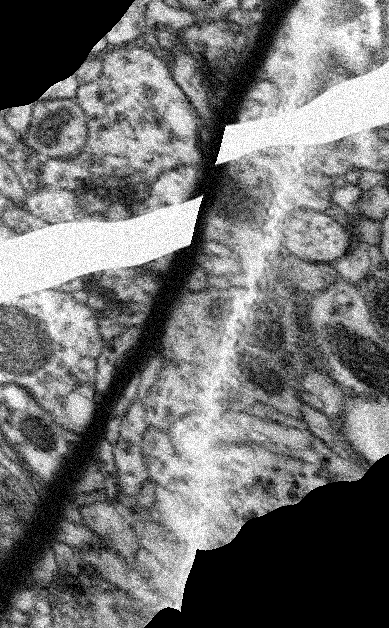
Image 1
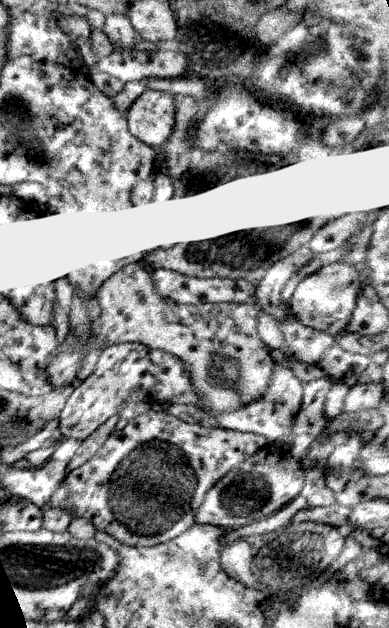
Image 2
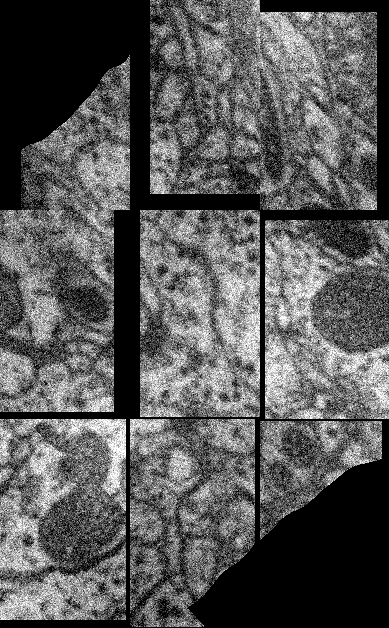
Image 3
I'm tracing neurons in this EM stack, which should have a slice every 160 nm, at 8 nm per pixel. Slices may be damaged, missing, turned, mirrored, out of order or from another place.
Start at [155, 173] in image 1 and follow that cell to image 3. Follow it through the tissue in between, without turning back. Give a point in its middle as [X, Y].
[229, 476]

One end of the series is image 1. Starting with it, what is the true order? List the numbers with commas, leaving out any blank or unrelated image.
1, 2, 3

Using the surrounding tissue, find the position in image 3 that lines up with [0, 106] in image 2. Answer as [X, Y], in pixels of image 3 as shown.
[76, 544]

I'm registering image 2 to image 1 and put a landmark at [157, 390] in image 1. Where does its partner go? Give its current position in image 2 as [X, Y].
[271, 329]

